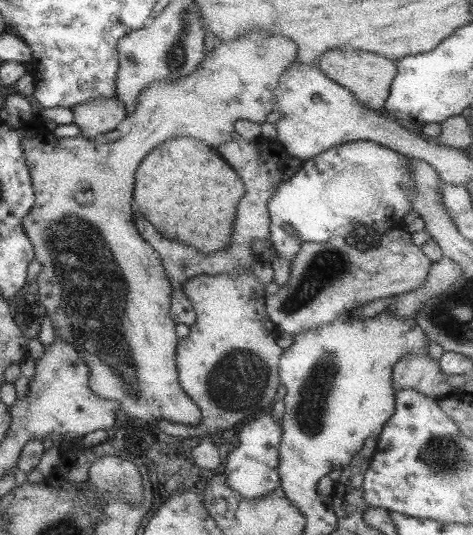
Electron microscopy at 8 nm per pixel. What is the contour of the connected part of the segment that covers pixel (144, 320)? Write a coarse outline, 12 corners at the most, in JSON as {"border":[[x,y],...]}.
{"border":[[216,41],[111,143],[21,150],[54,336],[130,417],[193,425],[137,164],[272,118],[296,44]]}

